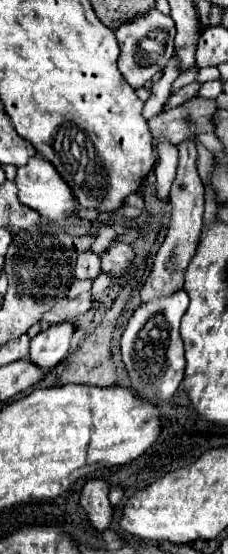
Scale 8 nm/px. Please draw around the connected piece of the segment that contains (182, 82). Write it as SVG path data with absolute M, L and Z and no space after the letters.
M194 68L194 70L186 70L184 74L180 74L180 76L172 82L172 92L178 92L178 90L184 88L186 84L192 84L194 78L196 78L196 74L198 74L198 68Z

